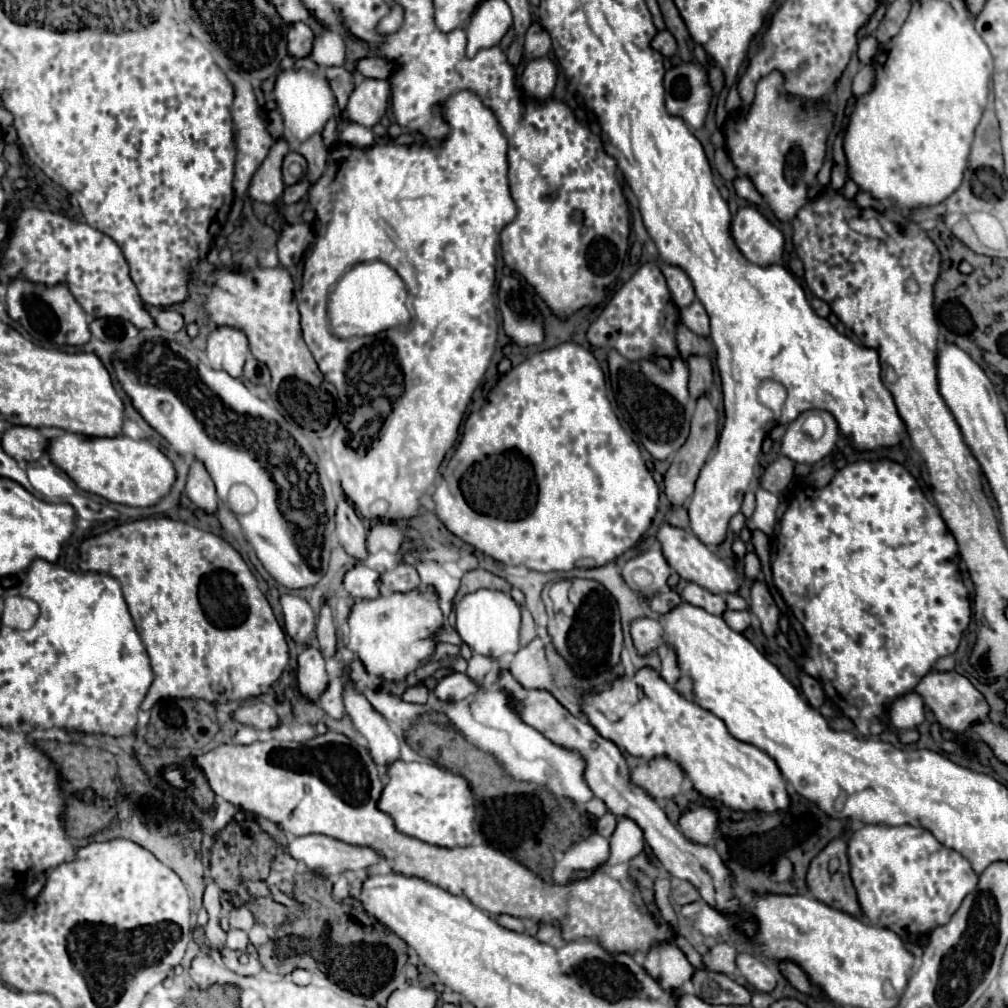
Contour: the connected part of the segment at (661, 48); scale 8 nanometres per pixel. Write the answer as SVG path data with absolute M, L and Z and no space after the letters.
M663 30L659 32L655 38L653 38L653 44L651 44L657 52L661 52L665 58L671 58L677 50L677 44L675 44L675 38L671 36L669 30Z

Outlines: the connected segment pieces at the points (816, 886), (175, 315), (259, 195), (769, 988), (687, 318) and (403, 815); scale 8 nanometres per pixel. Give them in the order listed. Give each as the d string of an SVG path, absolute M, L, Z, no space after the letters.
M843 838L833 840L811 860L807 870L807 888L819 902L827 906L847 912L855 918L863 916L849 878L847 844Z
M171 308L161 310L161 312L157 314L157 318L155 318L155 324L157 324L157 328L167 330L167 332L179 332L179 330L185 326L183 316L181 316L179 312L171 310Z
M283 136L273 142L265 162L255 172L255 176L253 176L253 180L247 188L247 196L251 200L271 204L271 202L281 198L281 194L285 190L285 184L283 184L283 178L281 178L281 162L283 162L283 158L289 150L291 150L289 142Z
M741 952L737 954L737 968L755 990L765 992L765 994L773 992L775 988L773 970L761 958L751 958L751 952Z
M693 300L691 306L681 310L681 320L691 332L695 332L703 338L709 338L709 316L699 300Z
M401 760L389 764L387 774L389 784L381 794L379 808L393 818L399 832L443 848L461 848L473 842L475 804L471 788L463 776L427 762Z

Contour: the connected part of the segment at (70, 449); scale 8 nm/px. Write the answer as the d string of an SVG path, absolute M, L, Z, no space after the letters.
M67 432L47 444L49 460L61 468L81 490L129 506L153 506L175 482L171 460L147 440L133 440L125 434L113 438L91 438Z

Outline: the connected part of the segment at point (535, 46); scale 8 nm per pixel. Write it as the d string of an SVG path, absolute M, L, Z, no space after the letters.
M531 24L531 28L527 30L525 34L525 44L523 44L523 54L529 58L529 60L535 60L535 58L543 58L547 56L551 50L551 40L549 40L549 34L541 28L541 24Z

